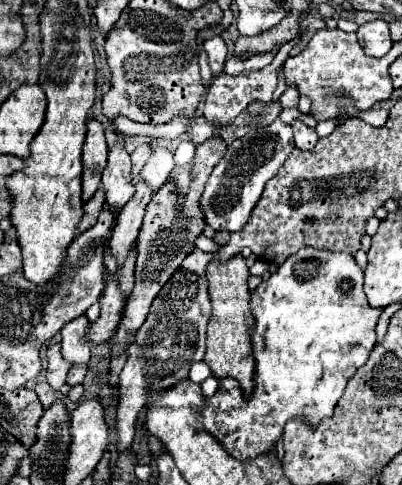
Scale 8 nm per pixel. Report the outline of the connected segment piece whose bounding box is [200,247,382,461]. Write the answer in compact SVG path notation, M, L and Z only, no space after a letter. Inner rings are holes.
M304 247L288 257L270 279L262 281L256 291L252 291L250 311L254 329L250 331L250 339L256 361L254 389L250 397L244 397L239 382L224 377L218 381L216 393L206 399L204 411L200 413L200 427L214 439L220 439L220 445L228 455L238 461L254 459L276 447L282 429L290 419L298 417L310 427L316 427L322 419L334 415L334 407L342 397L348 379L366 363L368 353L376 345L376 323L382 309L368 305L362 285L364 273L352 255Z

